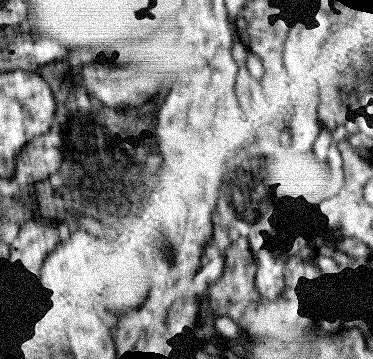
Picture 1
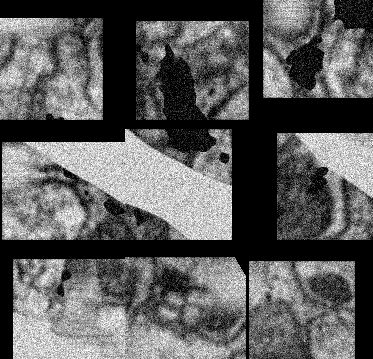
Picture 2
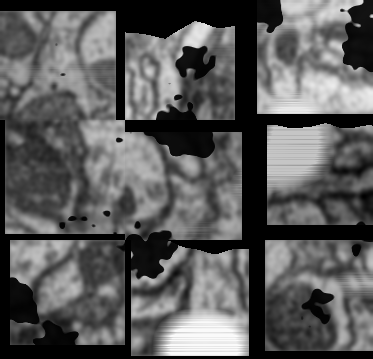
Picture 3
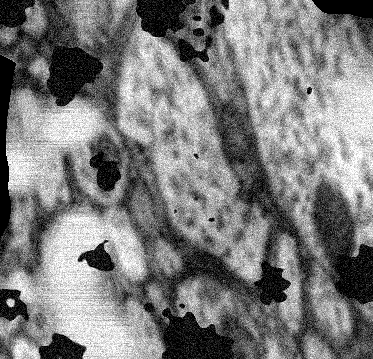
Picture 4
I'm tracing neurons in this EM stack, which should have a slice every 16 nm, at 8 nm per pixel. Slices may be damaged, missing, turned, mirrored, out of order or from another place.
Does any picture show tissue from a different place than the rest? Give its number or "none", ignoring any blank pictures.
4

